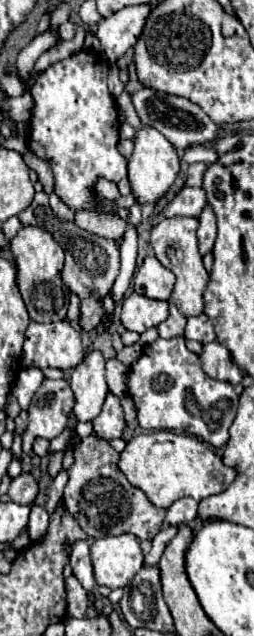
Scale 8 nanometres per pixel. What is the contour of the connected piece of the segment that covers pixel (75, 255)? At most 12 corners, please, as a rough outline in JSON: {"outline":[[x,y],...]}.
{"outline":[[44,191],[18,215],[66,247],[62,281],[104,297],[120,271],[114,241],[56,221]]}

